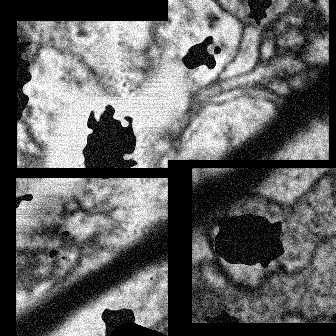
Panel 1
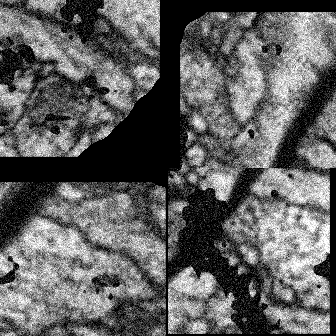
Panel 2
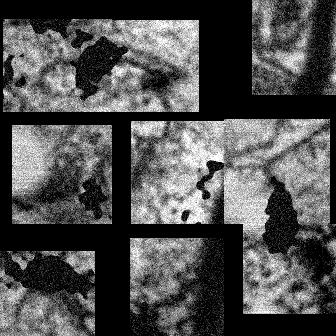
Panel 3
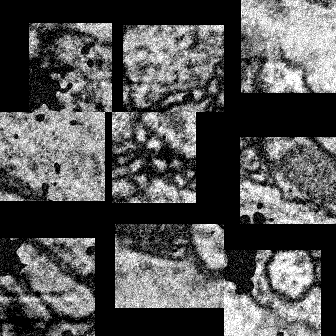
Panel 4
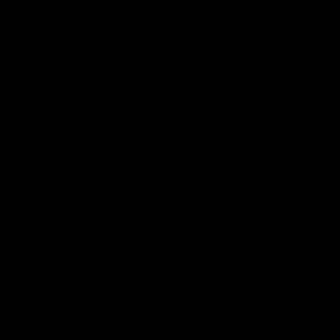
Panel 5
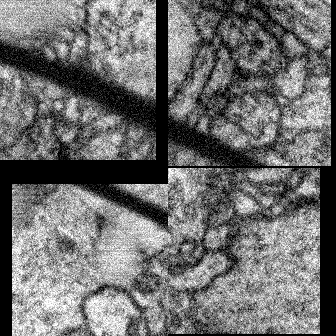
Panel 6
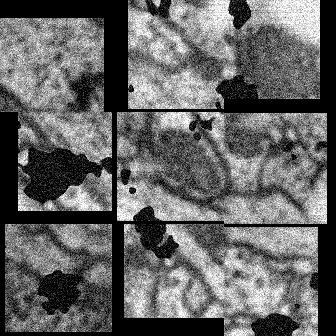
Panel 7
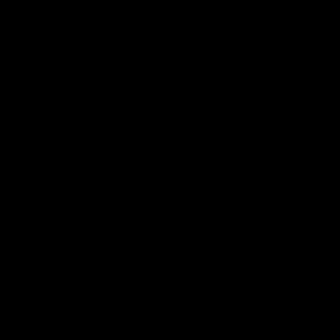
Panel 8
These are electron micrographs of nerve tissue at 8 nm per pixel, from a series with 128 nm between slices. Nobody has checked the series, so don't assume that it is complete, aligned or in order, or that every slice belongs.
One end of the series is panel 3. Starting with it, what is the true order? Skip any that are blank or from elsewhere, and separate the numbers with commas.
3, 6, 1, 4, 7, 2

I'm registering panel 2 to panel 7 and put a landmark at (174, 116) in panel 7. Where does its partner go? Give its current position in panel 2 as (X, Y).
(257, 122)

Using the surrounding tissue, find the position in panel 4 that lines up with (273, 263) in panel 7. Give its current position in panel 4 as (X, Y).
(196, 38)

